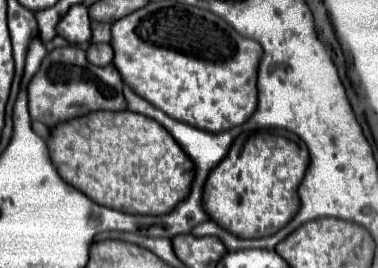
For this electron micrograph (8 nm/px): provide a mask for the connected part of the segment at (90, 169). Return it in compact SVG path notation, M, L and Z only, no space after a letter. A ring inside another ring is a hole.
M96 111L60 123L48 139L60 177L92 201L132 215L164 215L188 197L194 163L154 119L132 111Z

